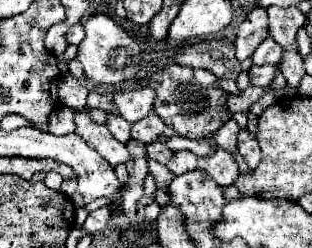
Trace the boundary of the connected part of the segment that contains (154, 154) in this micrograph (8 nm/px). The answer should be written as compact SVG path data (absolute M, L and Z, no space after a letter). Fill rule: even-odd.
M151 142L151 144L147 144L147 156L149 156L149 160L155 160L159 164L169 164L173 160L175 152L169 150L161 142Z

